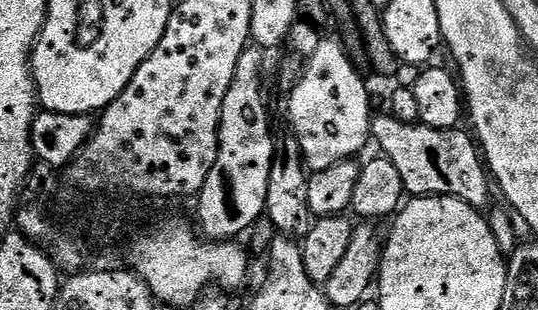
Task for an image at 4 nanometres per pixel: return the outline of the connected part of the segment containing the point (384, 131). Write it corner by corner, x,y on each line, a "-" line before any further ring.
385,115
386,117
375,116
370,123
370,135
373,144
378,144
381,156
387,157
389,161
396,167
396,171
400,171
400,179
402,180
402,188
407,194
415,197
459,197
464,203
471,205
473,209
479,211
485,210
491,204
490,201
490,185
492,189
492,178
488,172
488,166
484,160
483,154
480,152
479,146
476,144
475,138
469,132
464,131
465,128
457,129
437,129
436,127
428,127
421,123
404,123
400,119
396,119
393,115

